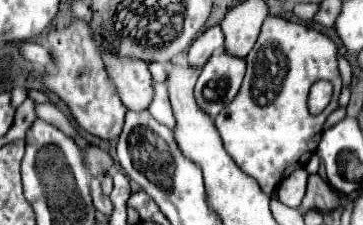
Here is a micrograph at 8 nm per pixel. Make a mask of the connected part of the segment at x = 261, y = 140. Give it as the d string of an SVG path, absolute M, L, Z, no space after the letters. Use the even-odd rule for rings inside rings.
M266 17L254 49L246 57L246 65L238 95L214 117L214 125L234 163L246 175L254 177L262 191L270 195L294 169L306 167L320 143L326 117L338 107L338 95L342 89L338 55L330 37L302 23L292 23L282 17ZM320 79L334 85L334 95L322 113L310 115L308 93Z

